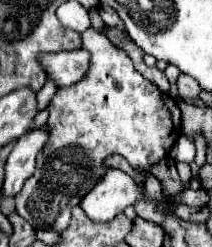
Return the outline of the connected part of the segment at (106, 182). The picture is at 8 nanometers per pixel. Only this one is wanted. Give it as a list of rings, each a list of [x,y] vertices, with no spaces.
[[[107,169],[107,173],[81,199],[79,207],[91,221],[111,221],[125,207],[131,207],[133,201],[137,201],[137,197],[141,195],[161,199],[161,183],[147,173],[145,177],[145,185],[139,187],[127,173],[121,173],[119,169]]]

